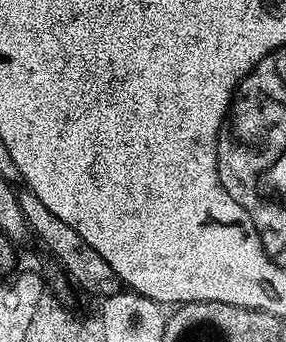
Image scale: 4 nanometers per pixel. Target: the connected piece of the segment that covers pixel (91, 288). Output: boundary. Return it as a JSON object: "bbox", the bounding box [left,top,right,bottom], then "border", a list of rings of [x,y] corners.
{"bbox":[18,187,120,298],"border":[[[23,187],[18,192],[18,201],[20,210],[24,210],[24,218],[30,224],[31,233],[36,240],[38,236],[39,242],[58,259],[74,283],[79,284],[88,295],[98,298],[116,295],[120,291],[116,270],[112,270],[112,266],[104,262],[104,258],[100,258],[100,254],[96,254],[96,250],[92,250],[92,246],[88,246],[88,242],[84,242],[84,238],[80,238],[72,226],[68,226],[68,222],[56,218],[56,214],[52,214],[52,210],[48,210],[48,206],[44,206],[44,202],[40,202],[30,188]]]}

